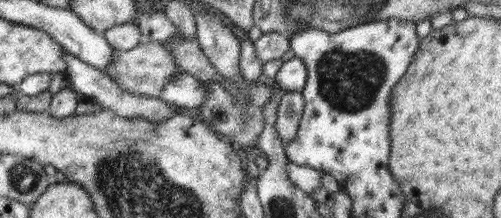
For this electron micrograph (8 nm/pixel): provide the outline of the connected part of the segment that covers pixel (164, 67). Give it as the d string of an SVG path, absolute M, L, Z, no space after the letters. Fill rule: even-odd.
M147 41L139 42L130 50L114 50L111 63L104 72L126 92L159 97L167 82L175 78L181 70L164 43Z

